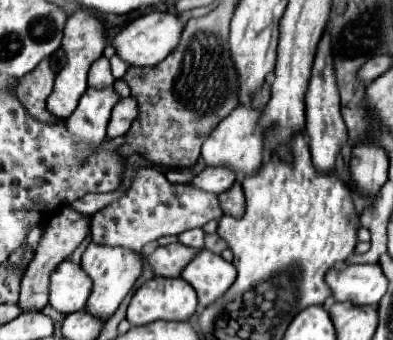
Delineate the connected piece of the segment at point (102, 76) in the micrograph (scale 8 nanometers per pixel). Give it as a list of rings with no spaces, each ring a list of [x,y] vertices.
[[[99,58],[93,62],[93,68],[89,70],[89,86],[91,88],[109,88],[115,84],[115,78],[111,74],[111,68],[109,68],[109,60],[107,58]]]

